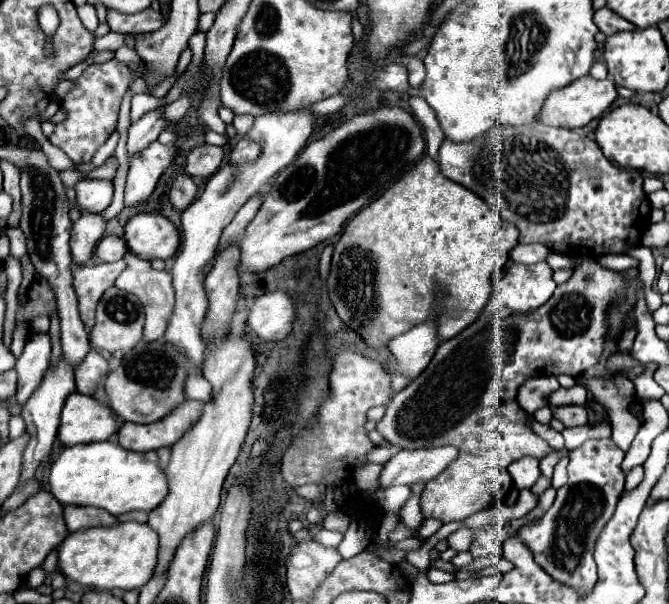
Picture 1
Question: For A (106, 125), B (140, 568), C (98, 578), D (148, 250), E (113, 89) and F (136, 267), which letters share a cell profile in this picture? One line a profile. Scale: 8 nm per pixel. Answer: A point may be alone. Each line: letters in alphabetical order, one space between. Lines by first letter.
A E
B C
D
F

